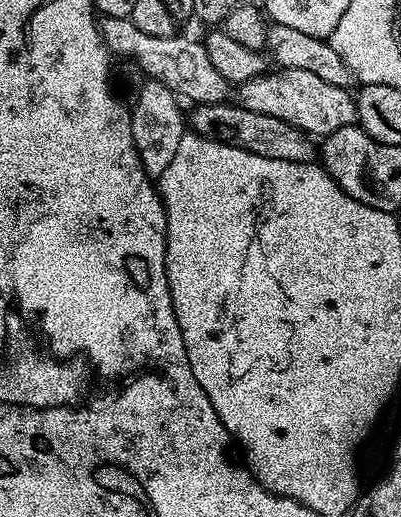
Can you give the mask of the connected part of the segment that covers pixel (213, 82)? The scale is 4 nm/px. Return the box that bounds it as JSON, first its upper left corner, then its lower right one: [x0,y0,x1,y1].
[97,16,231,104]

